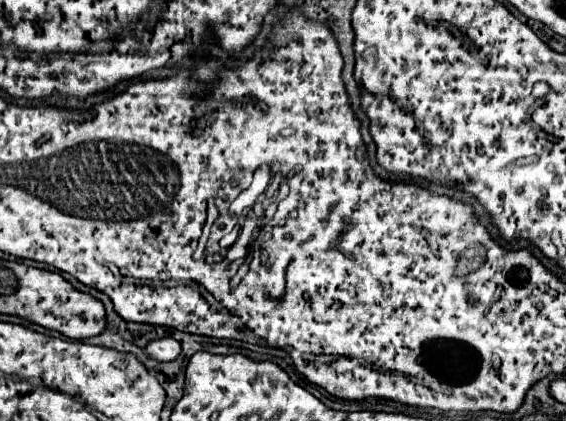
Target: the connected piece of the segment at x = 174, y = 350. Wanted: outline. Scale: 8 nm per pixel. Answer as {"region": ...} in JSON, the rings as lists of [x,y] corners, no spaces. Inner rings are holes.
{"region":[[[167,336],[167,338],[161,338],[161,340],[151,342],[145,352],[147,352],[153,360],[171,362],[171,360],[175,360],[175,358],[181,354],[181,344],[179,344],[175,338]]]}

